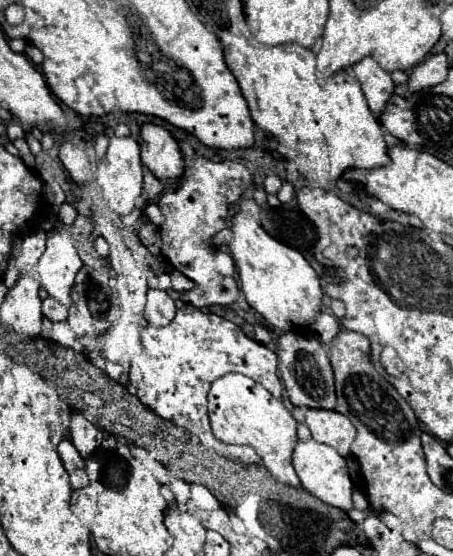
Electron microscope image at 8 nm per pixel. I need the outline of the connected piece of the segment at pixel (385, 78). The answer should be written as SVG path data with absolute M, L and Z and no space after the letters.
M363 57L351 67L351 71L361 81L369 107L373 111L381 111L393 95L395 85L391 75L373 57Z

